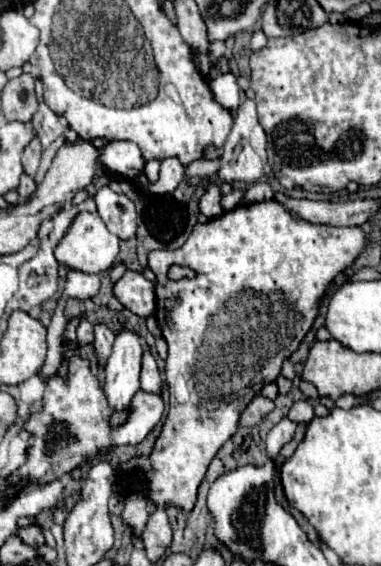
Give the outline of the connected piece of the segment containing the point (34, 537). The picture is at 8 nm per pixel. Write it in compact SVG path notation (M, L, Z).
M30 524L26 528L20 528L18 536L30 546L42 546L44 544L44 534L42 534L42 528L38 524Z

